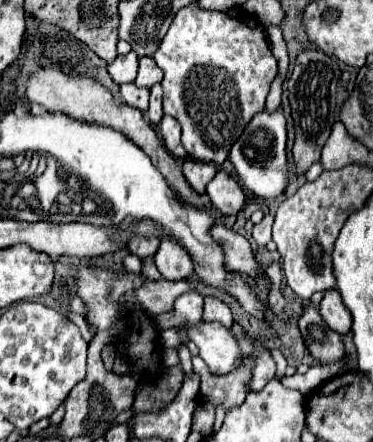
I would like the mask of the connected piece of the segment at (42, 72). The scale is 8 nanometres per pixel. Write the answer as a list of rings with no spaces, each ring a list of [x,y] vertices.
[[[39,68],[37,72],[29,74],[25,96],[27,96],[29,102],[37,102],[45,110],[51,110],[51,112],[59,110],[59,112],[65,112],[71,118],[85,120],[85,122],[97,122],[101,126],[111,126],[113,130],[123,132],[131,142],[135,142],[151,158],[153,166],[163,174],[167,184],[179,194],[181,200],[185,200],[193,206],[201,206],[201,208],[211,206],[207,194],[195,194],[191,190],[191,186],[185,182],[185,178],[181,174],[181,168],[175,164],[175,158],[159,142],[159,138],[157,138],[155,130],[151,128],[151,124],[143,118],[143,112],[119,102],[117,98],[113,98],[111,92],[103,84],[95,82],[93,78],[81,76],[81,74],[63,74],[61,70],[55,70],[55,68]]]

